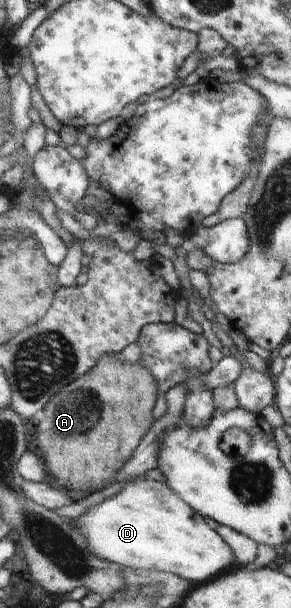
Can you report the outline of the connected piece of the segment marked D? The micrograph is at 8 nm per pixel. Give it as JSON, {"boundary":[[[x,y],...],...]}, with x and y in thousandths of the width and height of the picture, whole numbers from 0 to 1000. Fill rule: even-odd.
{"boundary":[[[474,786],[440,791],[402,813],[337,826],[254,854],[254,865],[296,883],[296,893],[330,916],[419,933],[584,941],[680,962],[811,931],[797,903],[708,862],[698,849],[632,827],[570,796],[540,789]]]}

